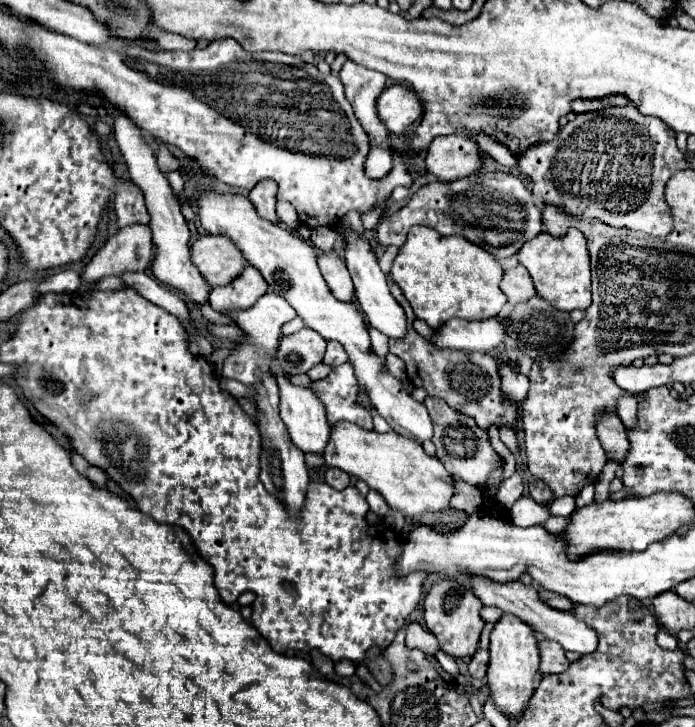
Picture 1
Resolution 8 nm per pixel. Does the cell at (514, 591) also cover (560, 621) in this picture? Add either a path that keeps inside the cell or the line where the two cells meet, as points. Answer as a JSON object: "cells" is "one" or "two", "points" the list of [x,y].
{"cells":"one","points":[[537,609]]}

